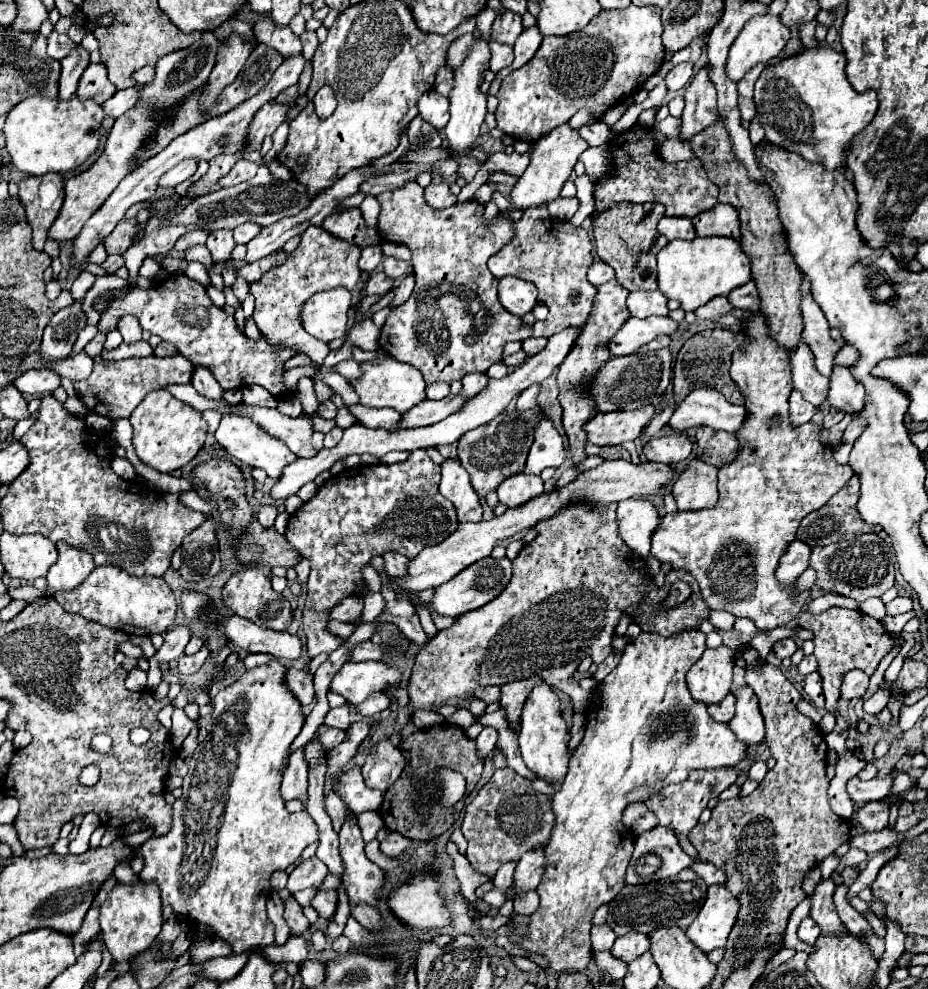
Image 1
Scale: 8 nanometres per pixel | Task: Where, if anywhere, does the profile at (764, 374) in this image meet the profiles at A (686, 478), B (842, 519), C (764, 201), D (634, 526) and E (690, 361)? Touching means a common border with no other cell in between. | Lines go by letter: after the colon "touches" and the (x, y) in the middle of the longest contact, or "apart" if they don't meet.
A: touches (710, 507)
B: touches (821, 506)
C: touches (771, 337)
D: touches (652, 535)
E: touches (730, 365)

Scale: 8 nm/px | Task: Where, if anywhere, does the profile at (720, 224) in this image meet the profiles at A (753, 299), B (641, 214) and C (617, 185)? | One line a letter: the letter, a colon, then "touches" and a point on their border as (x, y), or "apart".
A: apart
B: apart
C: touches (706, 211)

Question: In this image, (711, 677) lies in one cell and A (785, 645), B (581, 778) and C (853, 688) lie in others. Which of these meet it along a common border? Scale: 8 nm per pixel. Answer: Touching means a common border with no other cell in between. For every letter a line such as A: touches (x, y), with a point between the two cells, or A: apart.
A: apart
B: touches (687, 684)
C: apart

